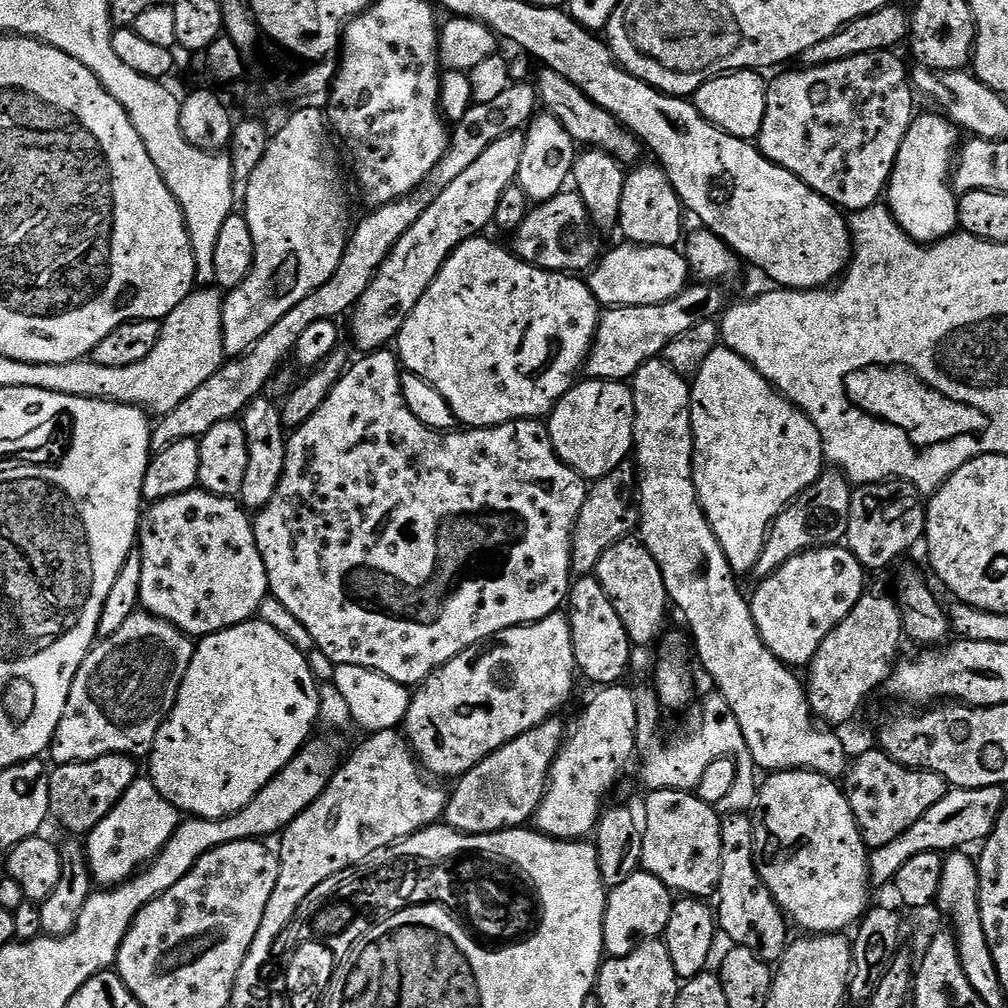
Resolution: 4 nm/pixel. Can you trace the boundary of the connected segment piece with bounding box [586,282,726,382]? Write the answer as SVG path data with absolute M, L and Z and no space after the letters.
M692 282L670 302L654 306L608 308L596 325L592 349L588 351L586 372L593 380L627 381L646 361L655 360L678 334L698 326L703 320L716 320L725 311L723 287Z

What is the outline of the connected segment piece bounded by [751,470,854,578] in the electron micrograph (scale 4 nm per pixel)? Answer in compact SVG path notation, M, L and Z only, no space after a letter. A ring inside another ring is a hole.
M821 472L809 488L801 492L776 516L775 522L768 529L768 536L764 539L764 553L752 567L751 575L756 578L769 576L774 574L774 570L778 570L778 566L806 550L839 545L848 535L853 491L853 485L845 478L843 472Z

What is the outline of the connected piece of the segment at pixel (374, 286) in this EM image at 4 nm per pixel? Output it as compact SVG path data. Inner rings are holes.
M513 135L503 136L490 143L474 162L458 178L454 179L452 184L427 203L425 212L394 245L388 258L382 262L380 273L372 279L366 294L362 294L362 298L350 313L352 336L356 339L357 346L361 348L359 350L361 353L375 352L391 345L399 336L402 326L408 315L414 310L414 306L418 306L422 294L426 294L430 282L434 282L438 270L444 265L448 255L463 240L471 240L476 235L481 235L485 231L484 228L495 221L498 200L515 181L522 144L523 139Z

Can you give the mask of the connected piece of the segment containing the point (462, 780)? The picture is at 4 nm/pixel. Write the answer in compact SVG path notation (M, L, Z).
M553 718L499 748L455 781L456 790L451 791L443 819L451 828L468 836L527 825L544 800L548 777L552 775L552 763L565 739L566 724L564 728L560 718Z

